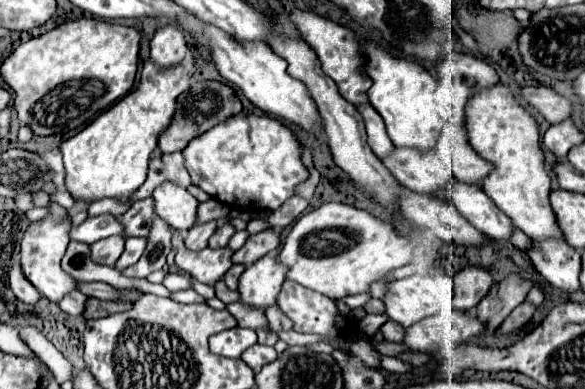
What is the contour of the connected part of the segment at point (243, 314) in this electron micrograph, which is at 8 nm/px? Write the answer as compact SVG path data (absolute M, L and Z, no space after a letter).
M234 302L234 304L228 304L226 310L230 310L230 314L236 316L240 326L246 326L252 330L268 326L268 320L266 320L266 314L262 308L254 308L254 306L248 306L242 302Z

